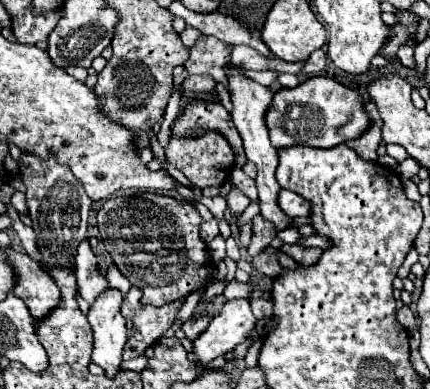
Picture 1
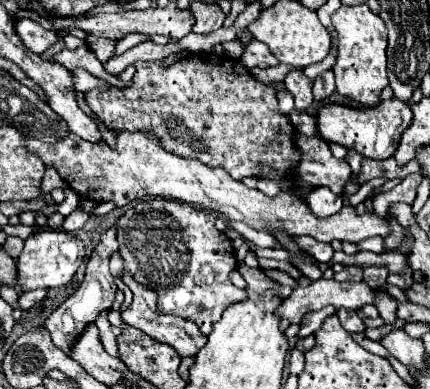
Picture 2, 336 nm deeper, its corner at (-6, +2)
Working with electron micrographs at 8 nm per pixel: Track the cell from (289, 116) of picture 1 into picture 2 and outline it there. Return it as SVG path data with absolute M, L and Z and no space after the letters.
M388 99L374 107L348 107L340 103L328 103L316 115L316 129L324 141L340 143L348 149L358 151L364 157L380 161L392 157L392 153L400 143L400 135L410 125L410 121L412 121L410 105L398 99Z

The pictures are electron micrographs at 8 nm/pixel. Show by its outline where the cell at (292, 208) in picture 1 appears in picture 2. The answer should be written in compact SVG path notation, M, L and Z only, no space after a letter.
M314 187L308 195L304 195L304 201L312 213L316 213L316 217L330 217L344 207L342 197L334 195L328 187Z

